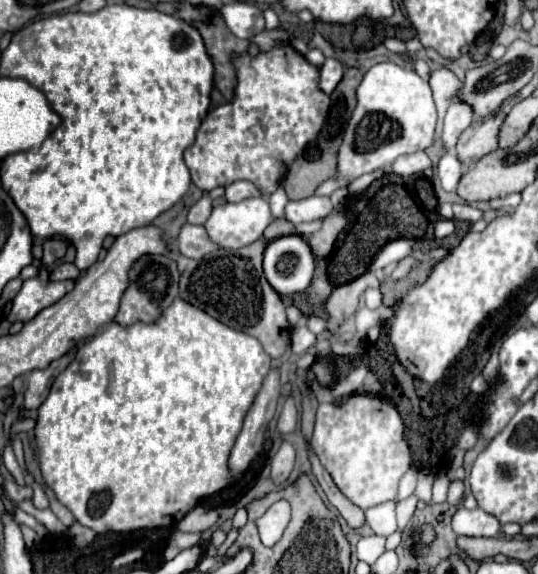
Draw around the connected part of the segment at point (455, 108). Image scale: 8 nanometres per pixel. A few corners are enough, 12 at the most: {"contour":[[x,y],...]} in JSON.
{"contour":[[455,99],[447,109],[441,135],[447,149],[473,123],[473,107]]}

